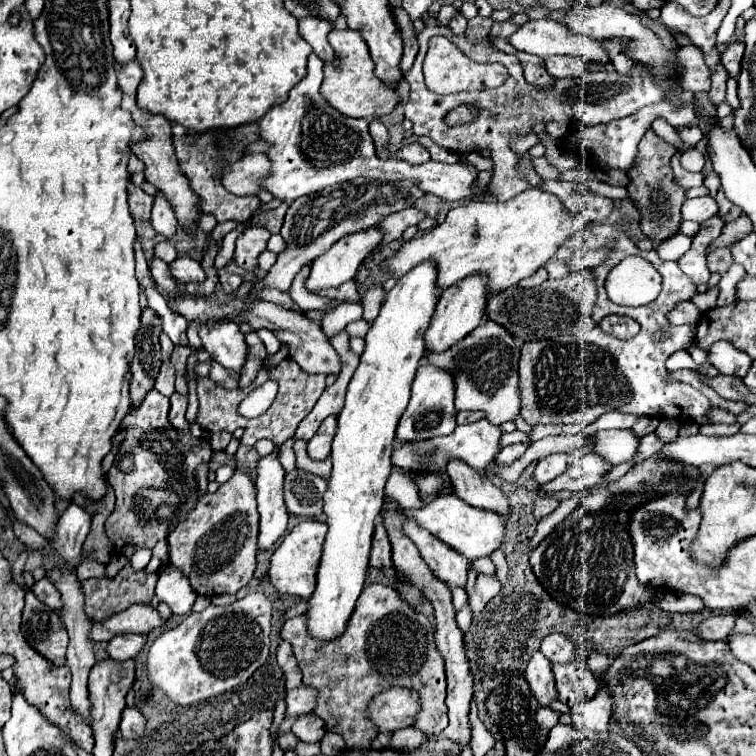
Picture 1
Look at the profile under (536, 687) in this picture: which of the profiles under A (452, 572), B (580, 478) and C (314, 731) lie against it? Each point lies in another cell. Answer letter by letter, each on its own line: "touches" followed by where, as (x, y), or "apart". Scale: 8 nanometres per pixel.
A: apart
B: apart
C: apart

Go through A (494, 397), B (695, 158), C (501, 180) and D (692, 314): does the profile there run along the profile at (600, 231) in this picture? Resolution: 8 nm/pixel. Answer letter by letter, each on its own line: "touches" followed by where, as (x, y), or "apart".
A: touches (520, 389)
B: apart
C: apart
D: touches (680, 324)

